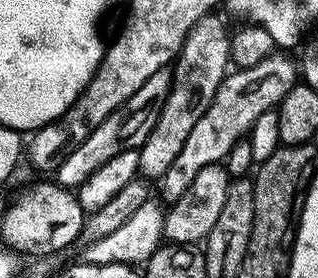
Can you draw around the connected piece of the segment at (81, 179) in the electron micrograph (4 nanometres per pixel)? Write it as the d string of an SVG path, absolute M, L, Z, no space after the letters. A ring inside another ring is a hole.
M167 68L157 70L157 74L153 74L153 78L149 78L149 82L145 82L145 86L141 86L141 90L133 94L133 98L117 106L117 110L113 110L113 114L109 114L109 118L105 118L105 122L101 122L101 126L97 126L97 130L93 130L93 134L89 134L89 138L85 138L81 146L77 146L77 150L73 150L73 154L69 154L65 162L61 162L57 170L58 183L64 188L78 189L79 185L85 182L85 178L89 178L93 170L105 166L109 158L125 150L138 150L145 138L149 138L153 126L157 126L161 106L165 106L167 95L171 93L172 79L172 73Z

